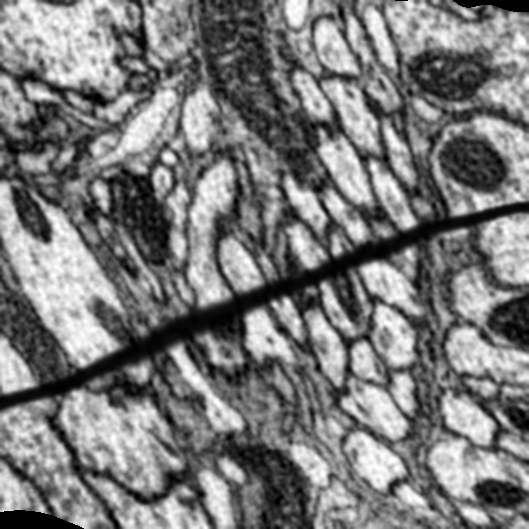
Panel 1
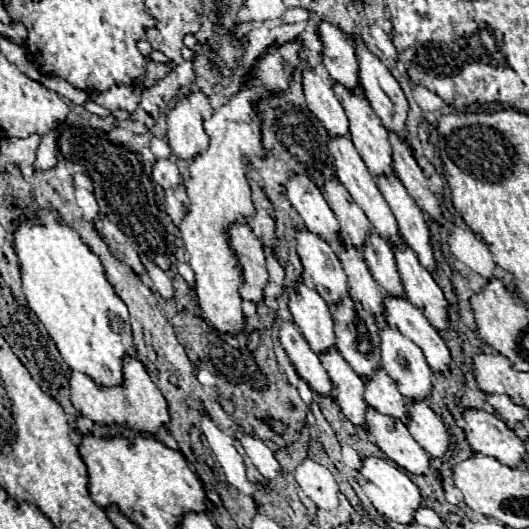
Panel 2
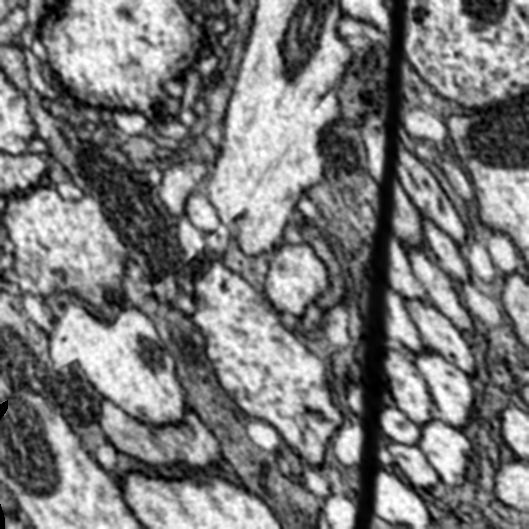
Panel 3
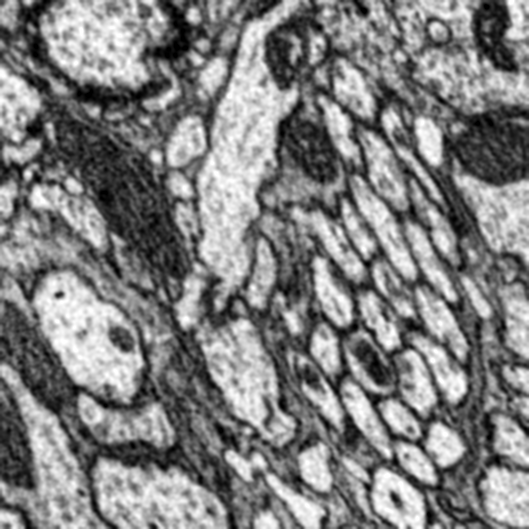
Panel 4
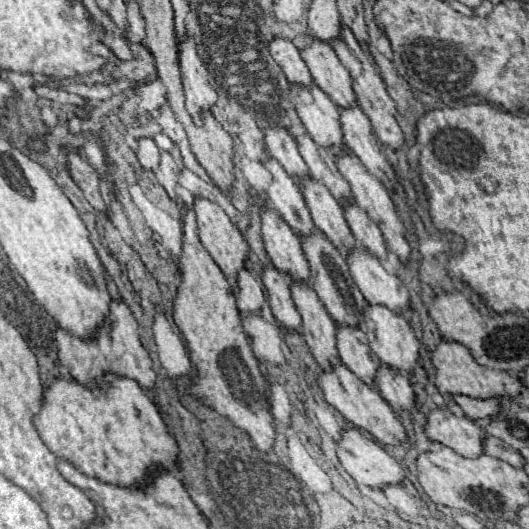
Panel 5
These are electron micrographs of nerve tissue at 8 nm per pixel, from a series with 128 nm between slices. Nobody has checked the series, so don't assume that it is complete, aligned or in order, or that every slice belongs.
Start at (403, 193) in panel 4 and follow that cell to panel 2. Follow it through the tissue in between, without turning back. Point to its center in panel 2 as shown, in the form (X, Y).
(370, 137)

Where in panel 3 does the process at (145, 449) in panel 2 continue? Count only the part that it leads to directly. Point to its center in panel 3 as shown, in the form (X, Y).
(205, 519)

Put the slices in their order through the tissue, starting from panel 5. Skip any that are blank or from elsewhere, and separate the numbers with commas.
5, 1, 2, 4, 3

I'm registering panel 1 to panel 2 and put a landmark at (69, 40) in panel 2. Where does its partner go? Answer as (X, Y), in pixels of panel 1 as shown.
(74, 53)

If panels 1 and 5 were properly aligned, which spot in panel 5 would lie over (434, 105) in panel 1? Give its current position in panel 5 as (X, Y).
(429, 91)

